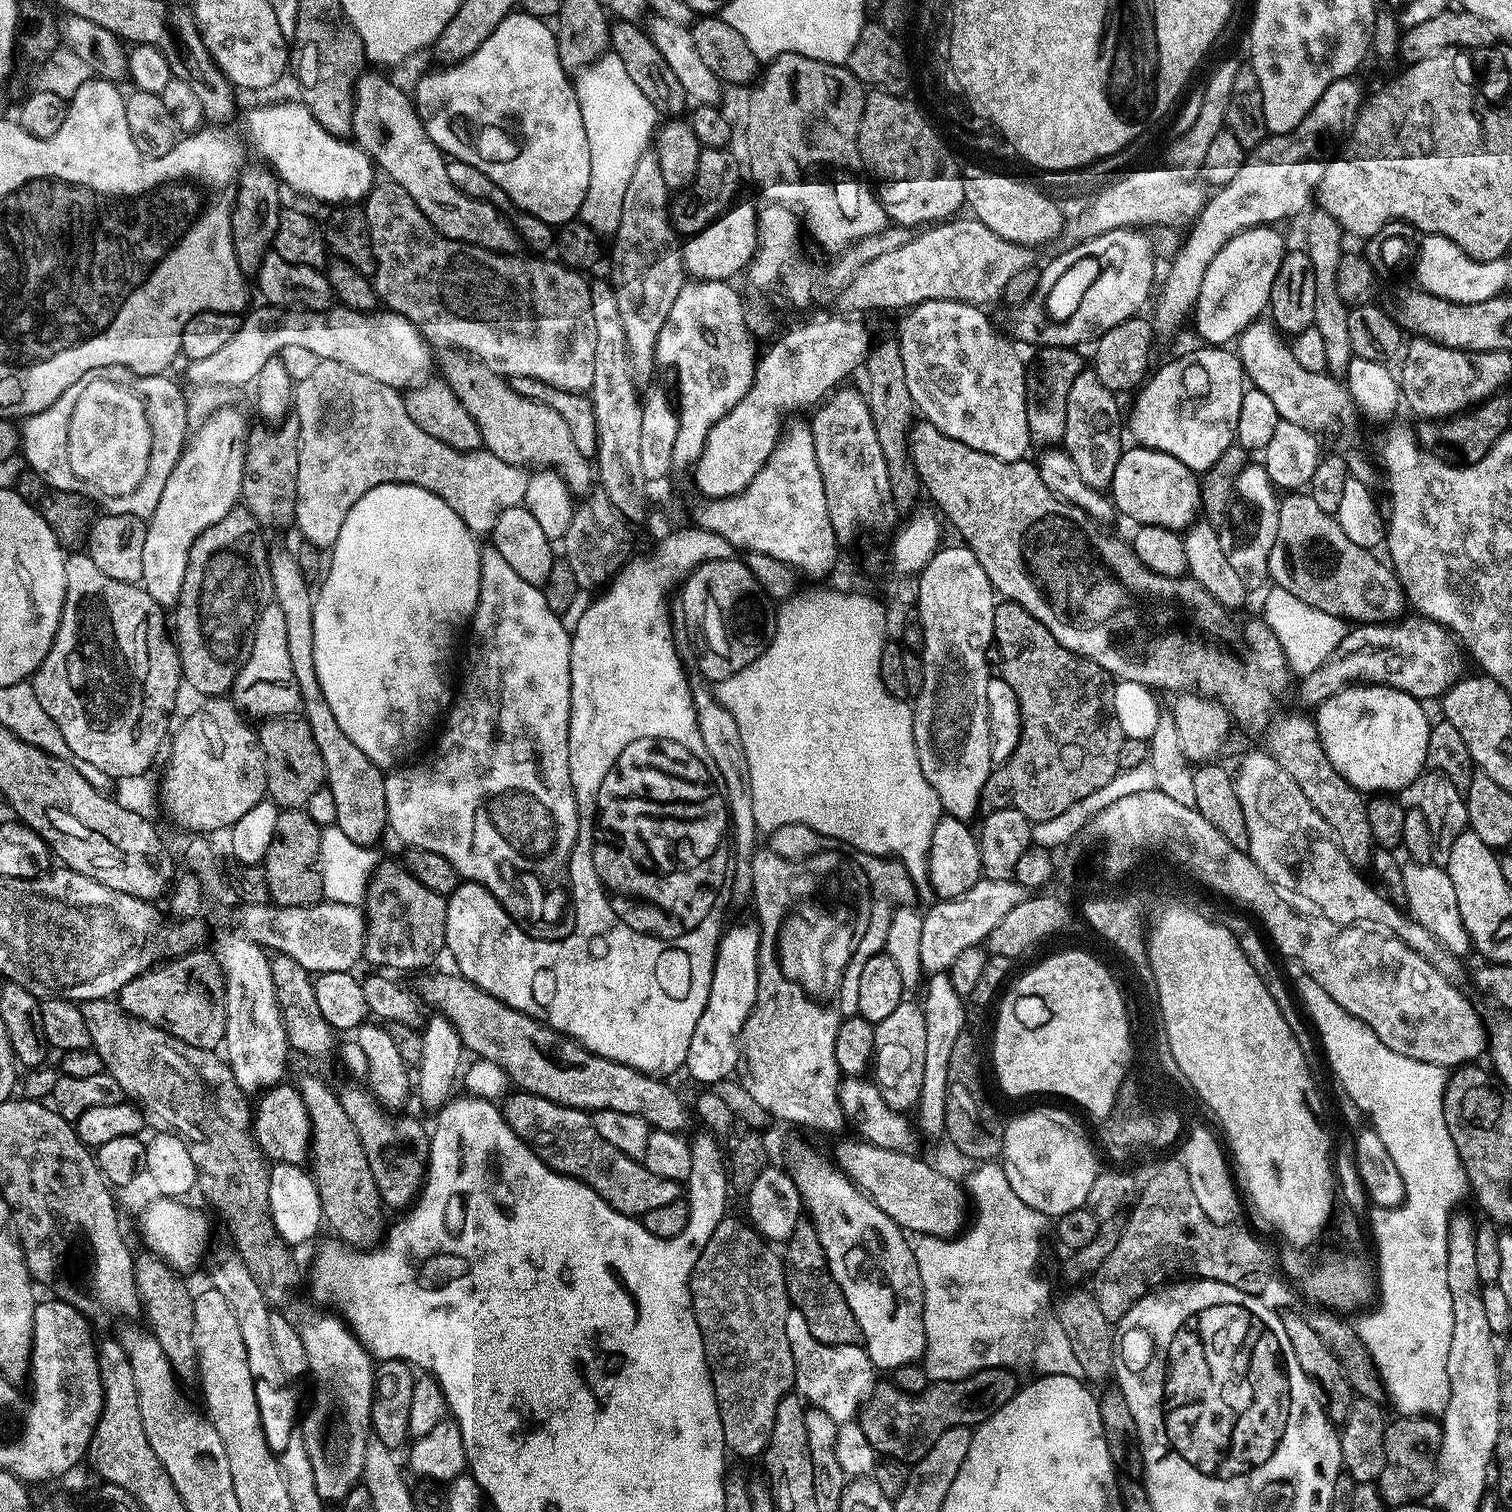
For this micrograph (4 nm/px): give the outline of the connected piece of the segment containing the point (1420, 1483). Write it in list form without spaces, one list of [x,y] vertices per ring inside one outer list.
[[[1431,1415],[1400,1416],[1384,1430],[1386,1462],[1378,1487],[1385,1505],[1399,1506],[1423,1501],[1435,1486],[1436,1459],[1442,1446],[1441,1421]]]

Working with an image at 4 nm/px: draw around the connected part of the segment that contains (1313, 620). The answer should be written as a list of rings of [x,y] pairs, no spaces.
[[[1275,585],[1264,600],[1262,619],[1278,638],[1286,654],[1289,671],[1298,678],[1309,676],[1336,652],[1342,638],[1348,633],[1349,623],[1340,616],[1326,614],[1312,604],[1304,603],[1280,585]]]

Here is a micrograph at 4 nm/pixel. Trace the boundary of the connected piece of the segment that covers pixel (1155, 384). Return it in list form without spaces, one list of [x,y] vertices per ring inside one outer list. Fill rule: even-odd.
[[[1222,346],[1199,347],[1170,361],[1156,374],[1154,372],[1139,389],[1140,397],[1132,408],[1132,436],[1139,447],[1170,454],[1190,471],[1203,474],[1208,469],[1211,471],[1218,458],[1235,443],[1238,415],[1246,391],[1246,377],[1235,351]]]

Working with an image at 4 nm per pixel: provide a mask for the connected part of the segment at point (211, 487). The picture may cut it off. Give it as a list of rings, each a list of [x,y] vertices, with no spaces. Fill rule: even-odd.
[[[220,408],[197,432],[191,433],[186,447],[181,452],[174,466],[173,473],[163,487],[162,498],[158,501],[151,517],[146,520],[146,542],[142,545],[142,586],[158,602],[161,608],[168,610],[180,599],[182,578],[186,576],[186,562],[190,558],[190,546],[214,522],[222,522],[230,510],[237,507],[241,499],[242,474],[244,473],[244,457],[250,424],[236,408]]]

